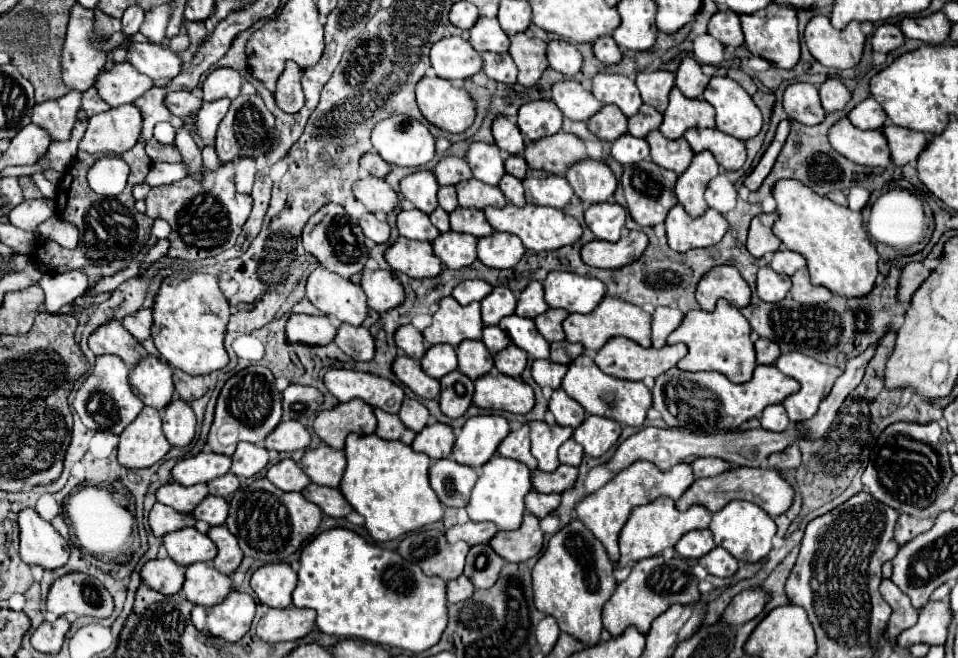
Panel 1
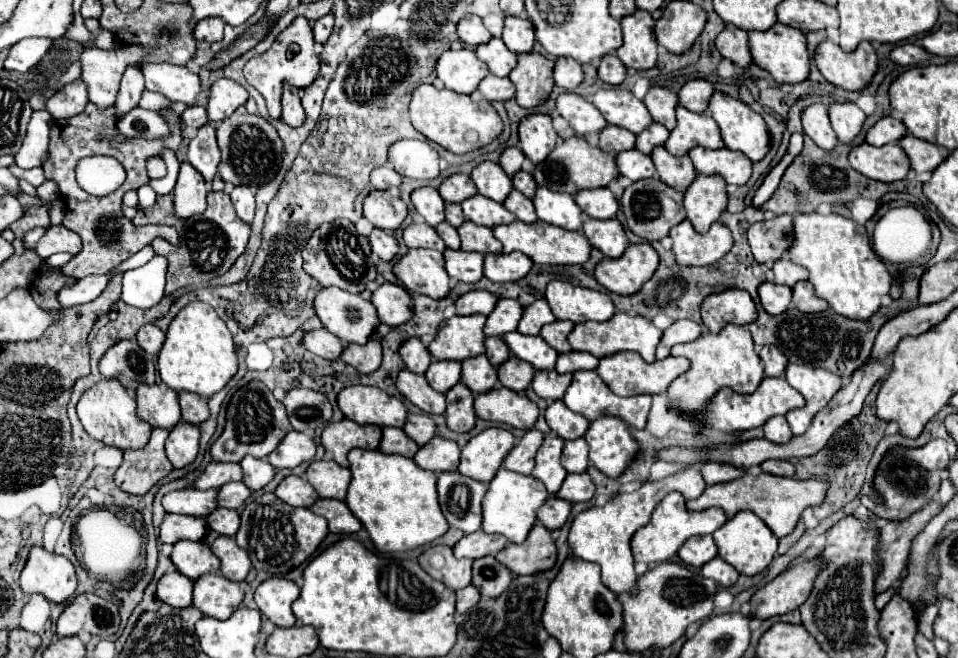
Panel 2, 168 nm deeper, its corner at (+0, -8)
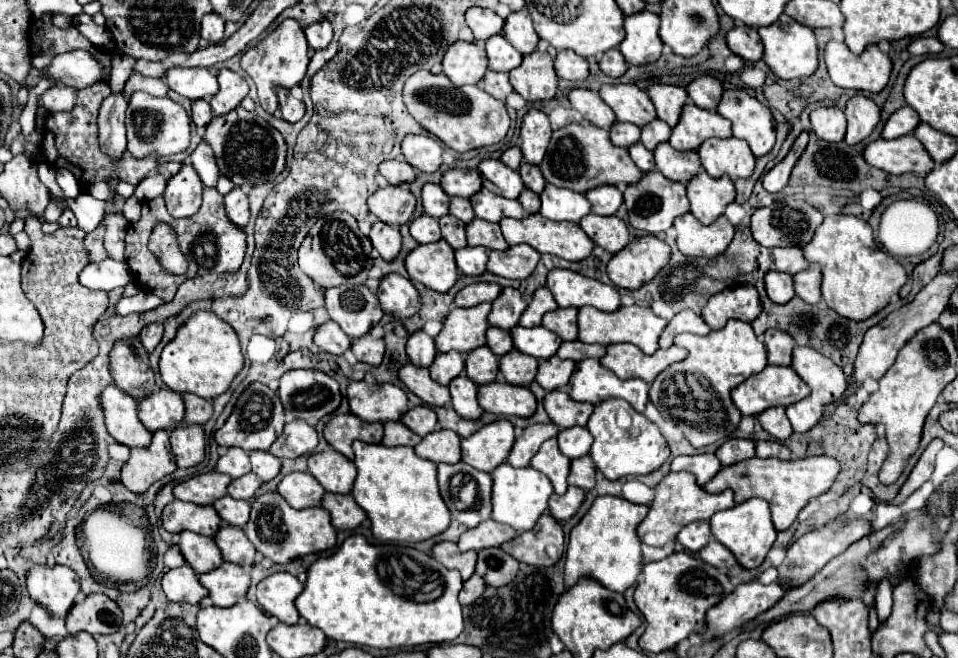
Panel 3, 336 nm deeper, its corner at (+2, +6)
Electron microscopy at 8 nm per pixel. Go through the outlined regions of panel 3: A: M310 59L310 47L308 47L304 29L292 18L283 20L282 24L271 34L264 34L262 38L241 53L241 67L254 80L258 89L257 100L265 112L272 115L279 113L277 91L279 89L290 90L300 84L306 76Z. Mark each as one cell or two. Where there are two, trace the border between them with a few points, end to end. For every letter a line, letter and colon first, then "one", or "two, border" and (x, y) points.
A: one

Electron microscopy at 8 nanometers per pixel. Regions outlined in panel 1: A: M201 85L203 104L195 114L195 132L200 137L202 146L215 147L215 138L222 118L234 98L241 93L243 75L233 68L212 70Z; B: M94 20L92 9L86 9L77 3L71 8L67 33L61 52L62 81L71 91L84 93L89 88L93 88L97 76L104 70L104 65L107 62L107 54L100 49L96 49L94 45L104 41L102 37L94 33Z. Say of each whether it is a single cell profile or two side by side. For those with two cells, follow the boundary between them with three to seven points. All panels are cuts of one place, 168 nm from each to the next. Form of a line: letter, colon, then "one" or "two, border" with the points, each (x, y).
A: two, border (230, 101), (227, 98), (220, 98), (203, 102)
B: one

